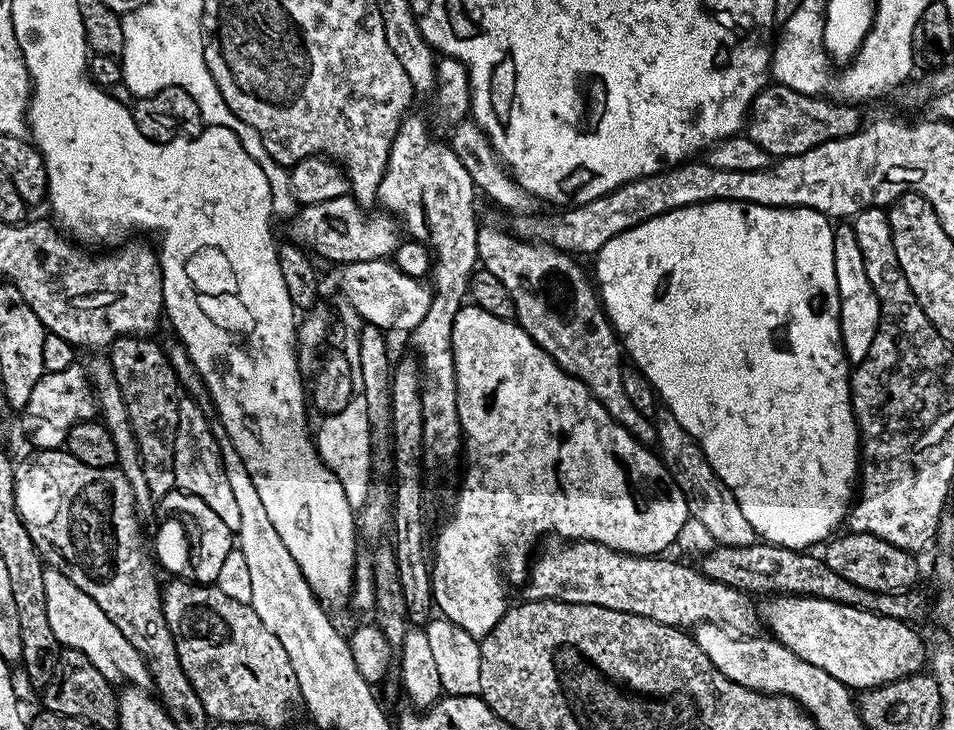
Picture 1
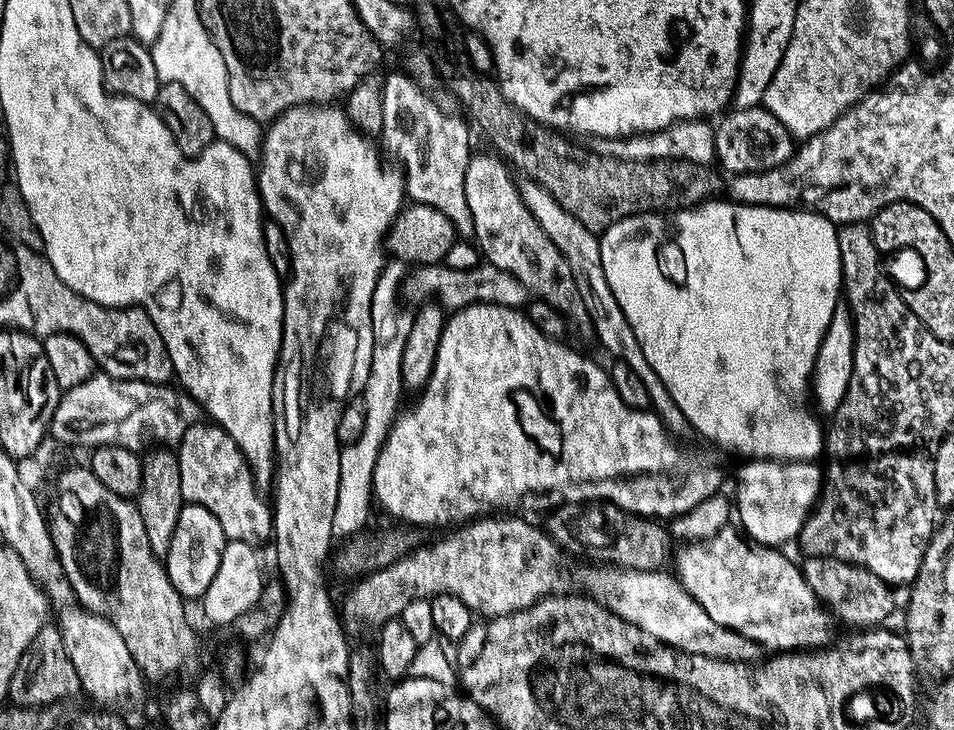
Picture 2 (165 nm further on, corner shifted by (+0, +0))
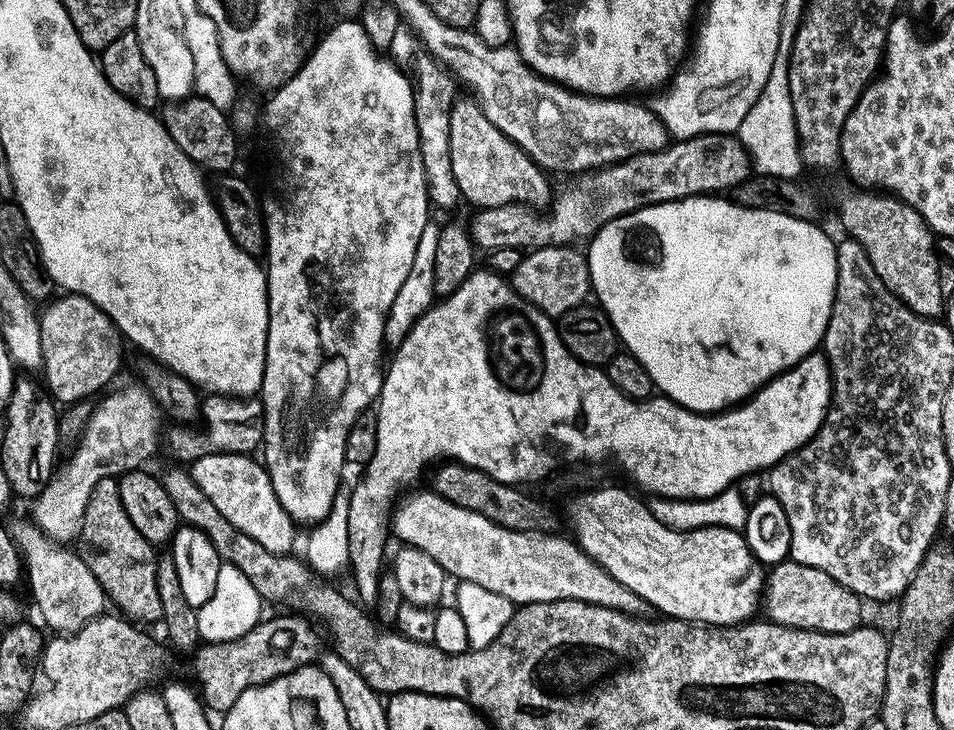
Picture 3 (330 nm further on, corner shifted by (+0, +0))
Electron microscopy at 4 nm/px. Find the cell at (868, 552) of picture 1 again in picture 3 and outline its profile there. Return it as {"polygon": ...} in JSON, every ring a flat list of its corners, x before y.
{"polygon":[[794,559,783,564,771,565,768,589,764,592,764,604,768,607,767,619,787,628,805,628,811,632,853,632,861,627,861,597,854,595,846,586,834,582,830,574,817,568,802,566]]}

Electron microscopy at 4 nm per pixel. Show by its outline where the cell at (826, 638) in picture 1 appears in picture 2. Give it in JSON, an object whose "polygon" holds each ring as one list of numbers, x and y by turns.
{"polygon":[[739,527,723,528,709,540,693,540,675,553,674,575,687,592,718,622,730,630,740,632,756,644,768,650,795,652,797,650,816,650,833,639,833,617,820,599,810,590,799,563,795,564,788,556,783,556,776,546,769,546,749,538]]}

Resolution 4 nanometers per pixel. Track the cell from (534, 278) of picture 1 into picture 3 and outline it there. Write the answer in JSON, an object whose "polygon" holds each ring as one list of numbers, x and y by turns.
{"polygon":[[456,99,450,110,450,170,454,170,461,197,476,204,477,209,507,204,547,205,554,188,548,185,544,169,482,114,475,99,467,99]]}

